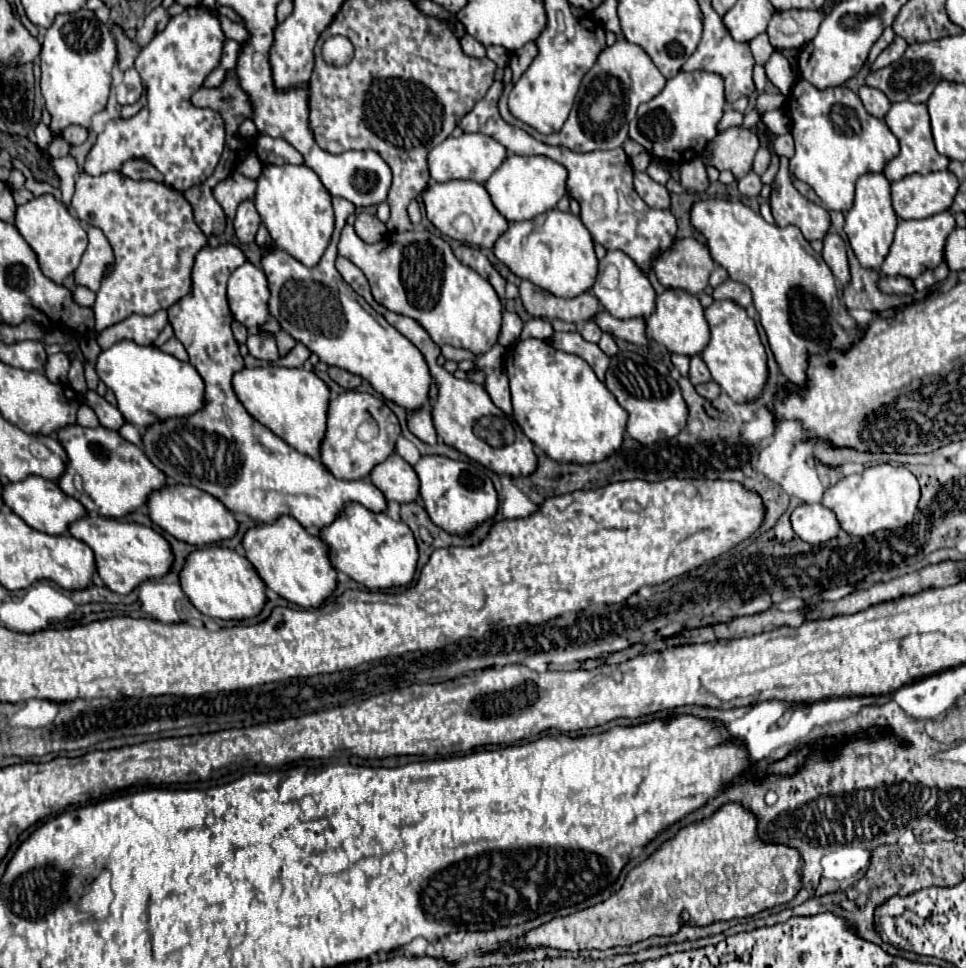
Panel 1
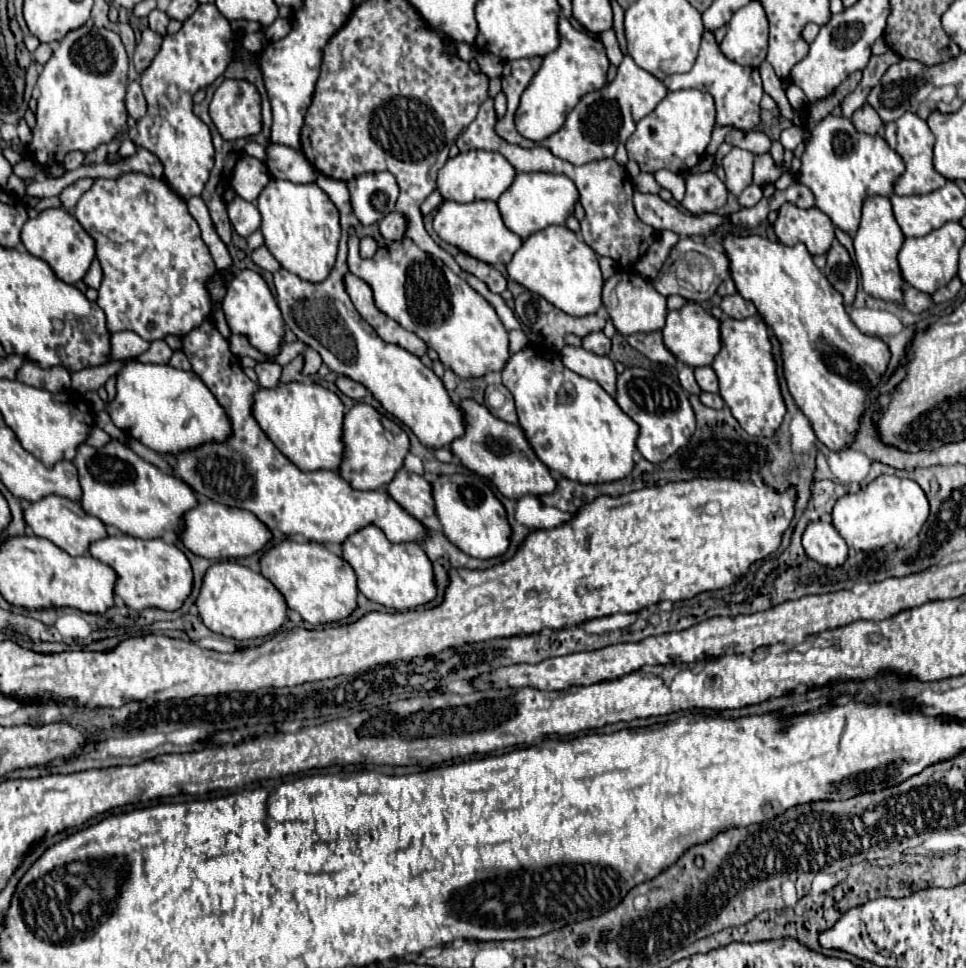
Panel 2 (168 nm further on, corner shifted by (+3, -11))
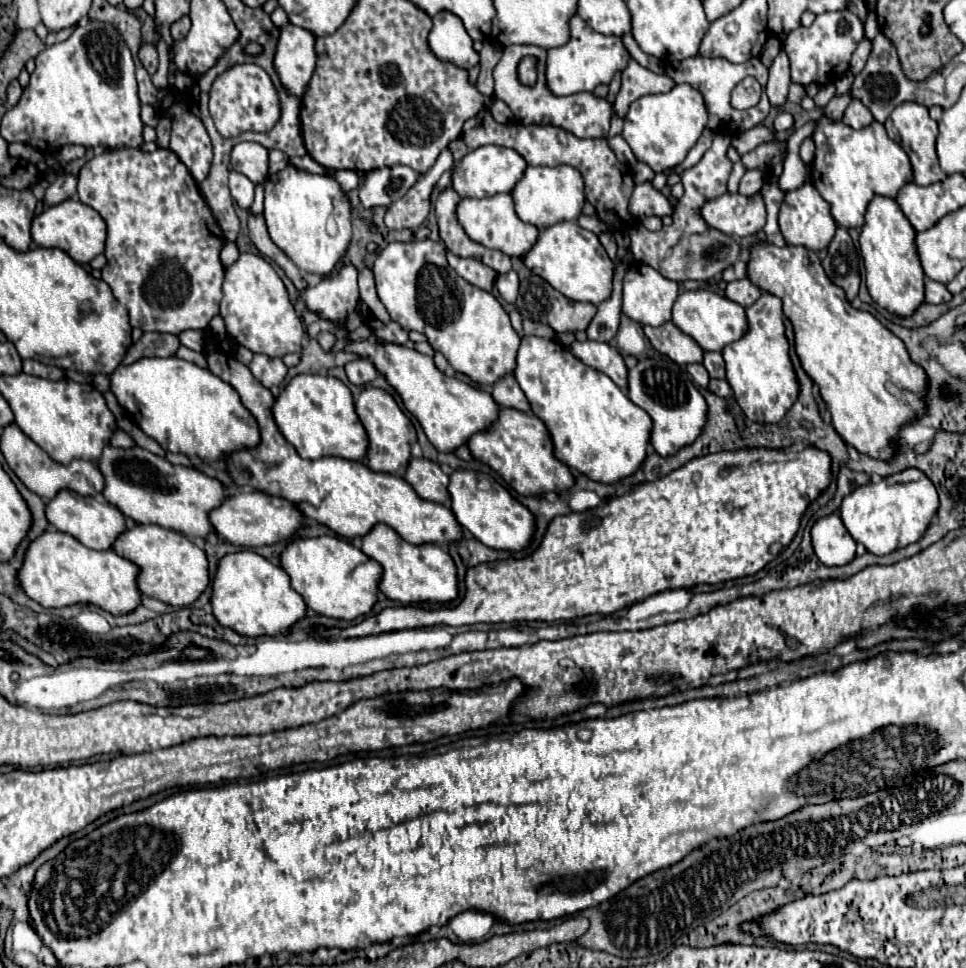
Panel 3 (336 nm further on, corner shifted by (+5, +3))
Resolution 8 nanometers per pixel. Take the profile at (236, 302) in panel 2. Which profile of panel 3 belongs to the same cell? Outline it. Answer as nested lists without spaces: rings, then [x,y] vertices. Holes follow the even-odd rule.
[[[239,254],[239,258],[227,268],[223,282],[221,318],[227,326],[227,334],[253,354],[283,358],[285,354],[301,350],[305,336],[303,322],[295,314],[283,280],[263,256]]]

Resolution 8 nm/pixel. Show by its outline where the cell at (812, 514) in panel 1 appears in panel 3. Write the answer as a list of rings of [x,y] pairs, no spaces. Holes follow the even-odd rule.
[[[839,514],[819,518],[811,530],[811,538],[815,554],[825,566],[845,566],[855,560],[857,544],[849,536]]]

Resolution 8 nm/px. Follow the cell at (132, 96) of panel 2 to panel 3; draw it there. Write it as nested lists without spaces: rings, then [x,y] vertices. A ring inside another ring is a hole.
[[[139,66],[137,68],[137,82],[139,82],[139,98],[143,104],[155,104],[157,102],[157,88],[151,82],[149,72]]]

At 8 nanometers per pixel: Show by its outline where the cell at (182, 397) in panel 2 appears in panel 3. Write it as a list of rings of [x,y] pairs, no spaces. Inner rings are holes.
[[[177,356],[173,358],[145,358],[137,360],[129,366],[119,366],[111,374],[111,392],[117,396],[119,404],[129,412],[129,416],[137,422],[137,426],[153,440],[161,444],[167,452],[173,454],[185,454],[185,456],[197,456],[207,464],[215,464],[221,458],[225,458],[231,452],[255,448],[261,442],[259,424],[255,416],[243,406],[237,390],[223,382],[213,372],[199,368],[193,362],[181,360]]]

